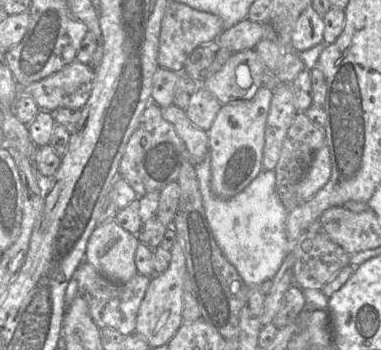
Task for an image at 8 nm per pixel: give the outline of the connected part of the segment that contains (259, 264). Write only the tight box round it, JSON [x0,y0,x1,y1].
[195,153,292,286]

